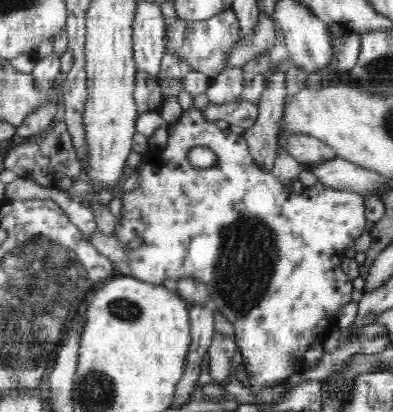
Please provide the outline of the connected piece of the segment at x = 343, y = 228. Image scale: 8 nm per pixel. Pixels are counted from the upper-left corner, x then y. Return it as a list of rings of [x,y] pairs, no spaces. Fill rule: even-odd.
[[[193,107],[190,111],[184,111],[177,121],[175,127],[165,127],[168,133],[165,149],[161,151],[163,159],[163,169],[157,167],[157,175],[145,175],[145,169],[134,168],[132,171],[138,173],[138,184],[133,191],[122,195],[122,208],[120,220],[116,222],[114,236],[122,245],[127,245],[136,236],[143,241],[140,247],[135,249],[127,248],[129,269],[132,275],[140,281],[155,285],[162,285],[168,280],[179,280],[184,278],[194,278],[206,285],[210,294],[210,300],[215,302],[219,313],[223,314],[229,323],[235,327],[235,341],[239,352],[243,355],[245,370],[248,372],[248,379],[251,387],[263,389],[263,387],[273,387],[279,383],[287,381],[291,375],[300,373],[304,364],[304,355],[309,347],[319,340],[325,331],[334,326],[336,314],[349,302],[352,301],[353,283],[351,279],[341,270],[341,261],[345,256],[347,247],[351,241],[355,241],[365,231],[367,225],[365,215],[365,198],[360,193],[351,190],[342,190],[329,186],[324,186],[321,182],[306,189],[306,192],[295,194],[292,189],[281,184],[277,176],[273,176],[272,171],[265,170],[257,166],[253,156],[249,154],[249,146],[244,136],[233,134],[231,130],[220,130],[214,122],[207,122],[204,116],[204,109]],[[195,147],[206,147],[216,155],[216,162],[209,169],[195,168],[189,164],[187,153]]]

